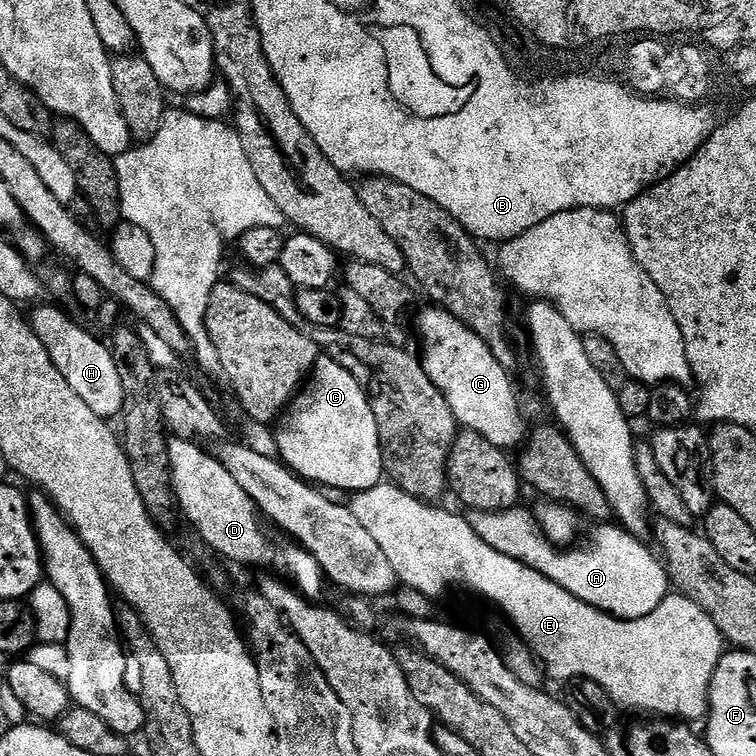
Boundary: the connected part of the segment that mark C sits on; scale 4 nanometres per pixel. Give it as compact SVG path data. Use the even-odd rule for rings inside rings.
M317 355L316 365L312 368L306 383L292 397L275 428L276 448L280 451L279 459L295 475L313 485L323 486L325 489L345 488L348 494L355 494L365 492L367 488L373 488L381 483L385 475L384 453L380 447L378 426L374 422L368 396L360 383L346 370L342 370L342 366L338 366L338 362L334 362L329 356Z

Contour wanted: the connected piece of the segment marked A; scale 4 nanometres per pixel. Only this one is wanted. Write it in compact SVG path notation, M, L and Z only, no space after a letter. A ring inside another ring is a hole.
M524 506L507 508L505 512L472 512L467 517L467 522L478 534L478 538L482 538L482 542L486 542L486 546L498 550L498 554L506 554L506 558L514 558L527 568L541 572L546 578L550 578L550 582L554 582L562 590L572 594L574 598L594 606L600 612L617 616L619 620L642 618L653 612L664 601L664 597L669 595L670 581L667 572L664 571L663 563L636 541L639 539L619 526L597 527L600 529L593 534L589 544L584 544L581 548L572 546L567 550L561 550L557 545L549 543L540 530L537 517L533 513L531 516Z

